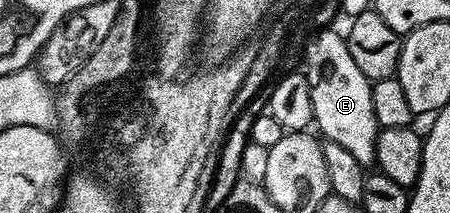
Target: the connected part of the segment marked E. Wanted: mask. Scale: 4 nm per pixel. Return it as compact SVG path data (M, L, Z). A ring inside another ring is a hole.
M320 29L308 44L302 47L308 54L306 74L312 98L312 117L319 134L329 143L342 145L366 169L376 162L376 137L378 124L374 117L372 83L354 65L354 57L348 52L348 40L335 29Z

